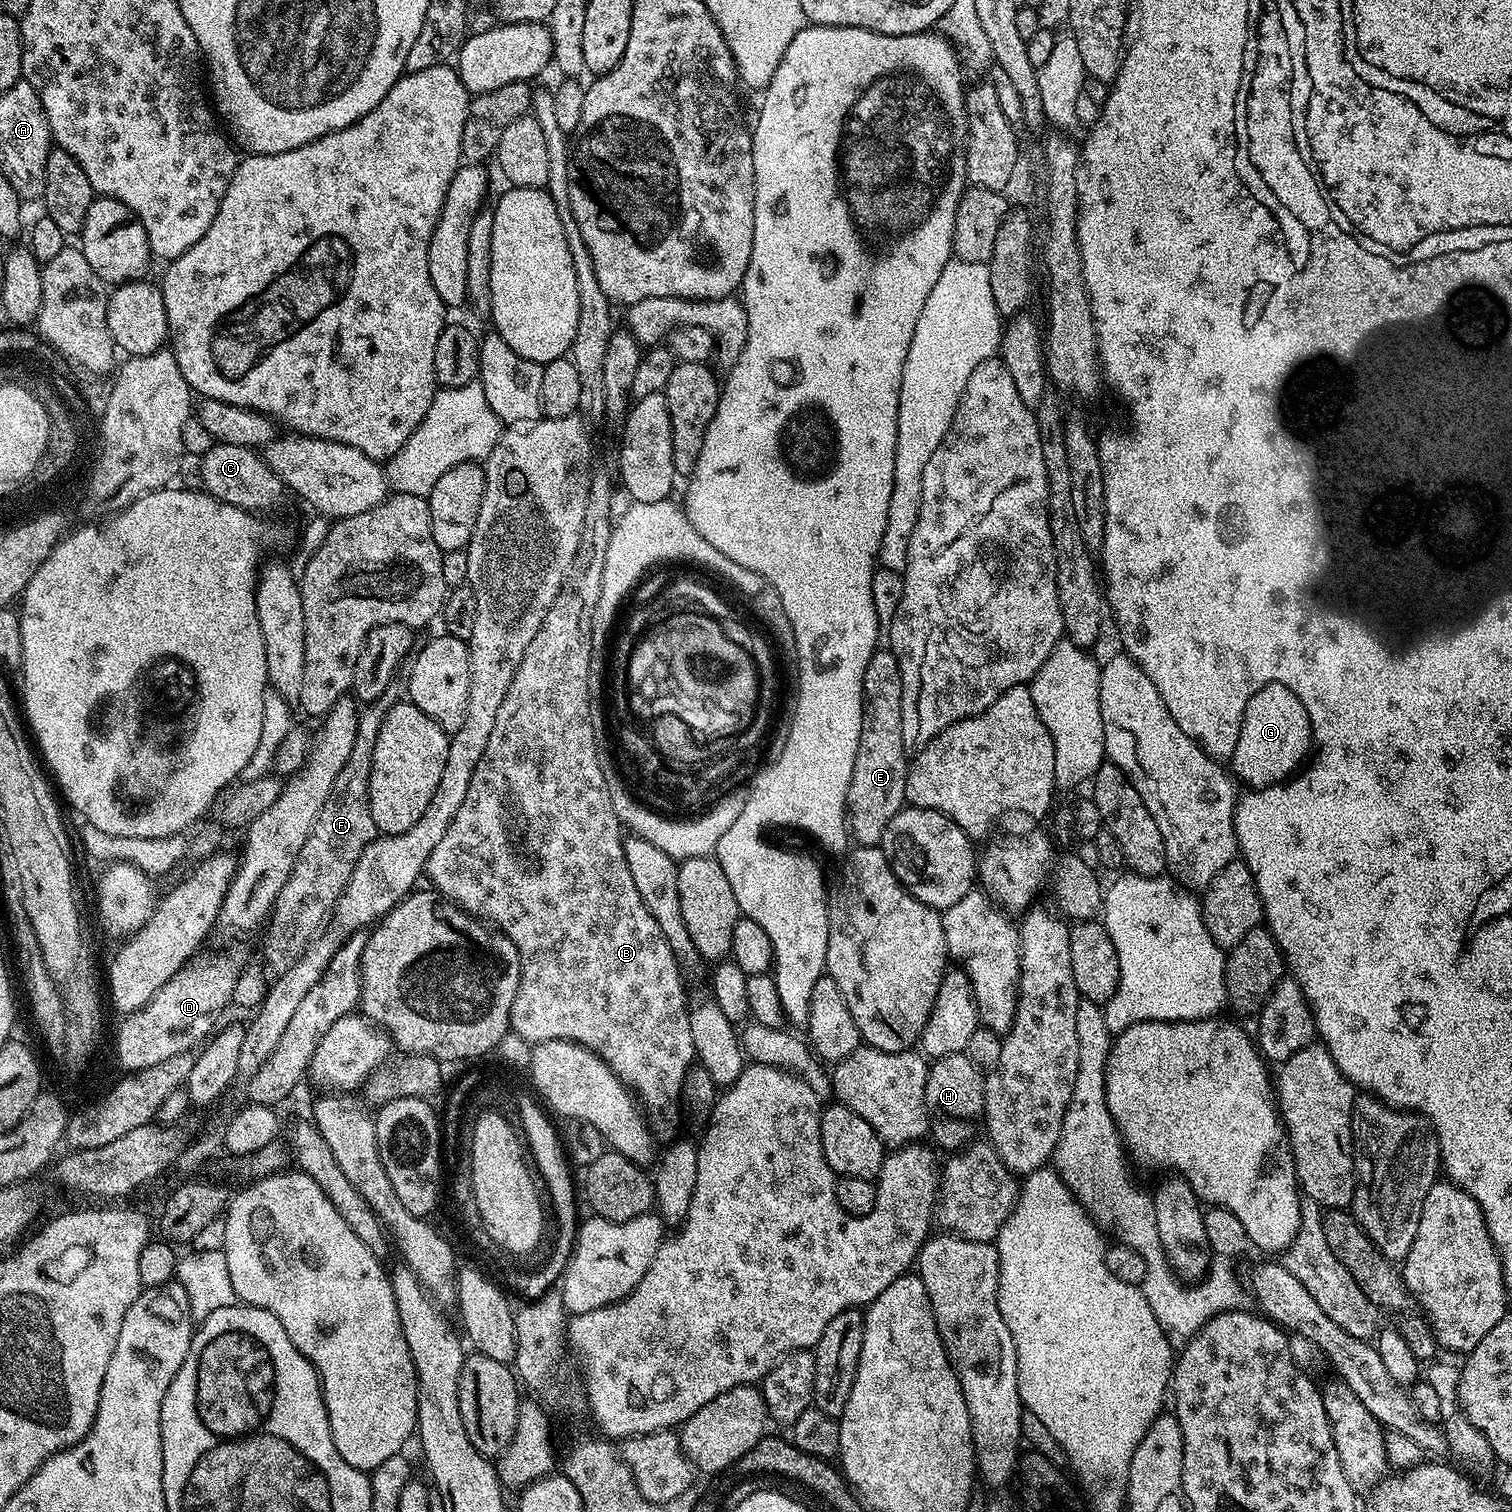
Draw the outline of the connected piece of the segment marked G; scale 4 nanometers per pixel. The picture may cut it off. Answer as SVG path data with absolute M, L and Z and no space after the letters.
M1268 683L1246 704L1230 764L1234 766L1233 773L1244 780L1247 787L1265 788L1283 783L1293 775L1309 755L1311 745L1312 723L1302 700L1282 683Z

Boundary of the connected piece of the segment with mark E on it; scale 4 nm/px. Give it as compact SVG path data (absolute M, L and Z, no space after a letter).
M877 650L870 662L866 662L862 734L848 787L846 823L857 845L879 845L886 826L890 826L890 818L905 807L909 763L910 756L902 742L902 674L898 670L898 658L891 650Z

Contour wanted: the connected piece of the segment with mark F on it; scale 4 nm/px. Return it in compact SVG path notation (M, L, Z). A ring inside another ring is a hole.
M417 651L408 652L399 664L386 690L374 701L365 705L360 712L358 733L355 734L350 757L342 768L318 817L314 820L306 843L298 852L294 867L282 886L272 915L265 930L262 952L263 963L273 974L285 973L305 952L306 946L327 928L336 908L338 898L348 885L354 866L361 857L362 850L379 835L373 815L370 814L369 776L373 764L374 746L377 745L378 732L386 714L396 704L403 703L409 694L410 674L413 672Z

